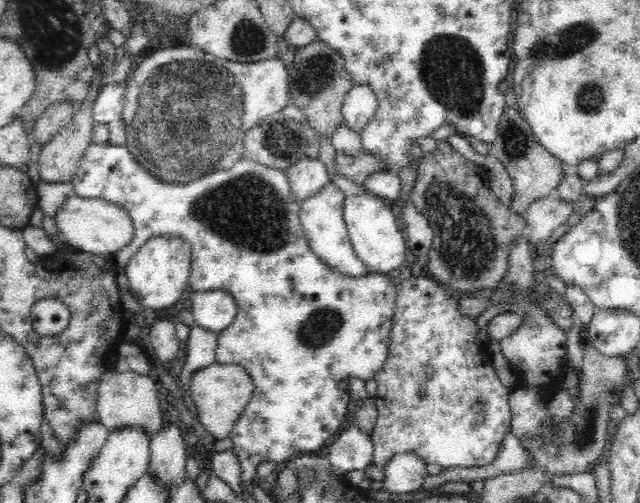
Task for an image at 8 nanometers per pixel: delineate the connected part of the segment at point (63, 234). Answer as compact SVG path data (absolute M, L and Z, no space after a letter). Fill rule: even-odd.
M73 193L68 195L55 210L52 215L56 233L73 249L80 250L81 252L89 252L92 254L104 254L104 253L115 253L120 250L126 243L130 242L132 235L134 234L134 229L125 211L119 209L116 205L112 203L107 203L102 199L83 199L77 194Z

